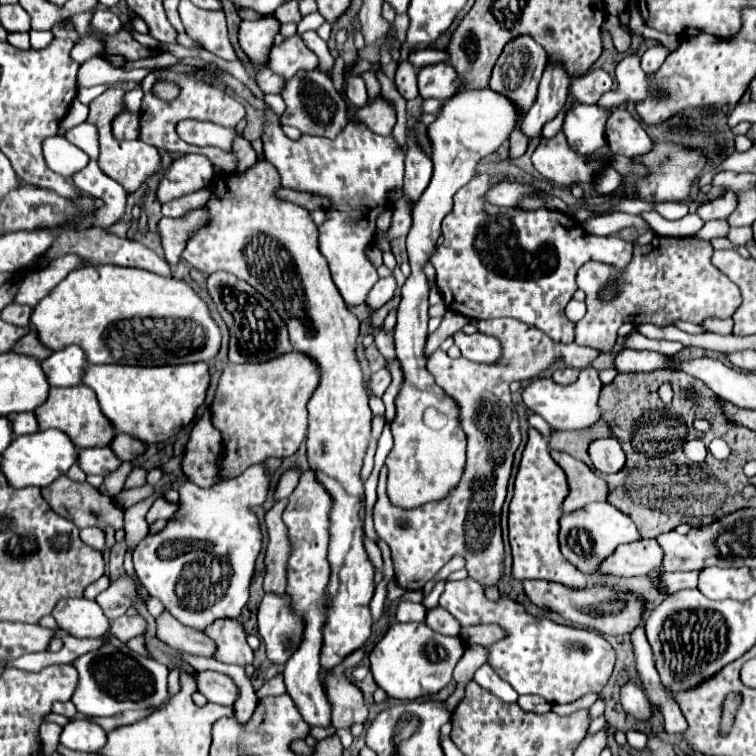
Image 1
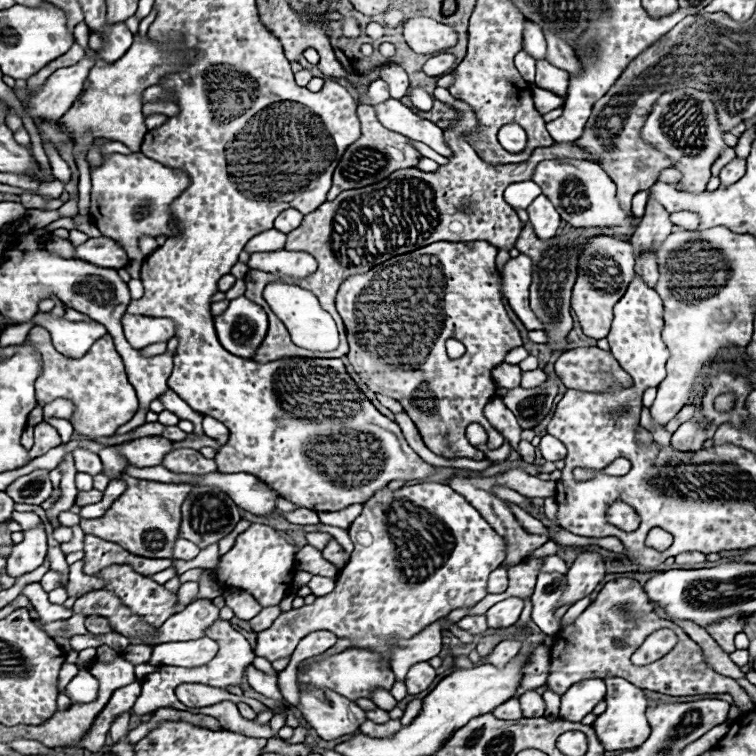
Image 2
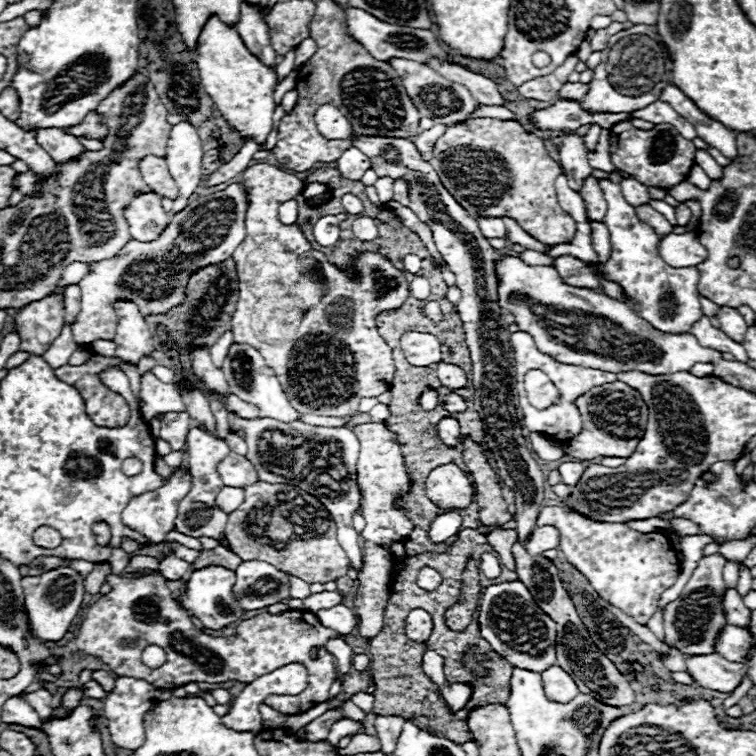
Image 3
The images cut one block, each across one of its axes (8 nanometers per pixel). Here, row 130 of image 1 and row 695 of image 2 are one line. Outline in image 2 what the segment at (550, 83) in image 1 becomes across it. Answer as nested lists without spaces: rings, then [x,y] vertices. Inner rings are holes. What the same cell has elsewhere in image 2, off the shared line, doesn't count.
[[[534,690],[526,692],[520,696],[520,704],[522,704],[522,712],[526,718],[534,718],[534,716],[542,716],[544,714],[544,700],[540,694],[536,694]]]

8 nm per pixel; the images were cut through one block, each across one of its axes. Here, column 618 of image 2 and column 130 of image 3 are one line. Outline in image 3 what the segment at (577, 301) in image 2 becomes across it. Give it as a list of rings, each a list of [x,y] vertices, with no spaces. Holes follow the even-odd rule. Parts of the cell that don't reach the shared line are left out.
[[[230,184],[226,190],[202,196],[198,200],[192,200],[188,204],[188,208],[184,208],[184,212],[178,212],[168,228],[162,232],[160,240],[144,244],[138,240],[130,240],[120,252],[118,256],[110,258],[110,260],[102,260],[98,264],[92,264],[92,270],[78,282],[82,288],[82,310],[76,318],[76,322],[72,324],[72,332],[74,332],[74,340],[78,344],[90,344],[98,338],[104,340],[112,340],[114,330],[116,330],[116,312],[112,312],[112,304],[118,298],[126,298],[138,304],[140,312],[144,312],[144,316],[148,314],[158,314],[158,312],[168,312],[170,308],[178,306],[184,302],[184,288],[186,288],[186,280],[190,276],[190,272],[194,272],[196,268],[204,266],[204,264],[216,264],[220,260],[226,260],[232,256],[232,252],[236,250],[236,246],[240,242],[244,242],[246,238],[246,210],[248,210],[248,194],[246,188],[242,184]]]

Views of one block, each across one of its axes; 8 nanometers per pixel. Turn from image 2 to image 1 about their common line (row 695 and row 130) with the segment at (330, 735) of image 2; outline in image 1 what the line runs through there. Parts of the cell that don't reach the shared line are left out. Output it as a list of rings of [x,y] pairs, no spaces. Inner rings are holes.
[[[320,68],[296,72],[292,78],[288,78],[284,82],[280,96],[286,104],[286,112],[280,116],[280,124],[294,126],[302,134],[316,134],[316,136],[334,138],[342,130],[342,124],[346,124],[346,120],[348,120],[344,100],[334,90],[330,76],[324,74]]]

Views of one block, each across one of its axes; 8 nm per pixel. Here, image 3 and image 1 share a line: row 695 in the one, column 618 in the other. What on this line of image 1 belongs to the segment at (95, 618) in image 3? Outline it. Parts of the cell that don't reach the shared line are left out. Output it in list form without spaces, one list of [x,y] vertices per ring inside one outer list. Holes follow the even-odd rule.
[[[670,236],[662,242],[652,240],[650,244],[644,244],[644,246],[634,244],[634,258],[626,270],[618,270],[600,262],[587,262],[578,270],[576,283],[580,290],[586,292],[588,312],[580,322],[576,322],[574,342],[584,344],[584,346],[594,346],[602,352],[608,352],[608,350],[612,350],[612,346],[616,342],[616,330],[622,324],[632,324],[632,326],[654,324],[658,328],[666,328],[666,326],[674,326],[674,322],[678,322],[678,320],[702,324],[706,318],[722,318],[722,320],[732,318],[732,314],[742,304],[742,294],[740,294],[740,288],[712,264],[712,252],[714,252],[714,248],[708,240],[700,240],[694,236],[684,236],[680,240],[680,238]],[[608,278],[617,280],[615,287],[618,289],[619,295],[612,302],[600,302],[598,290],[602,288],[602,282],[606,282]]]

